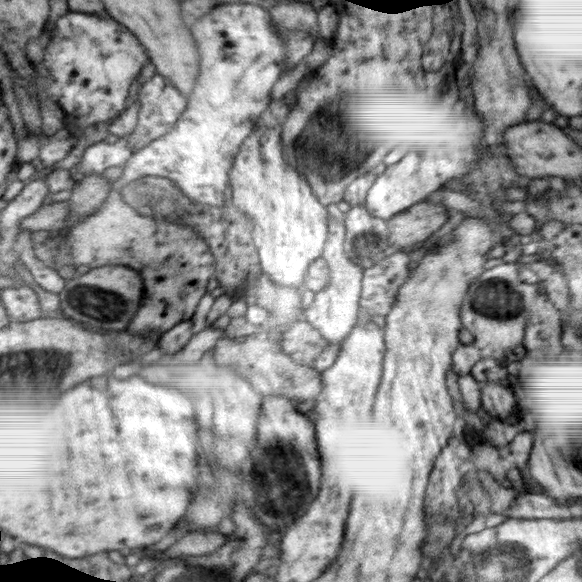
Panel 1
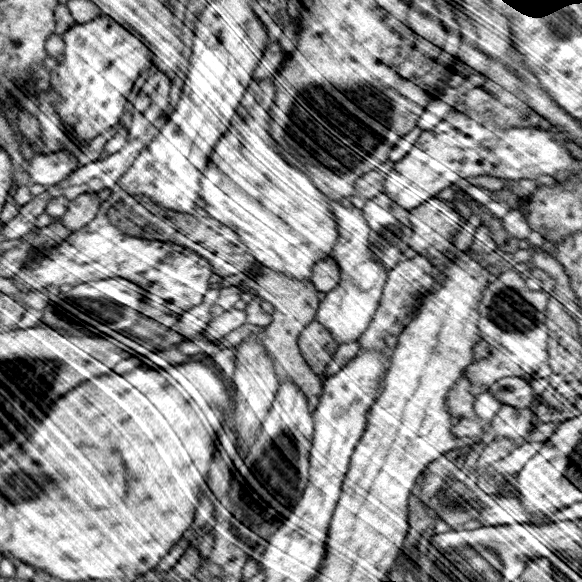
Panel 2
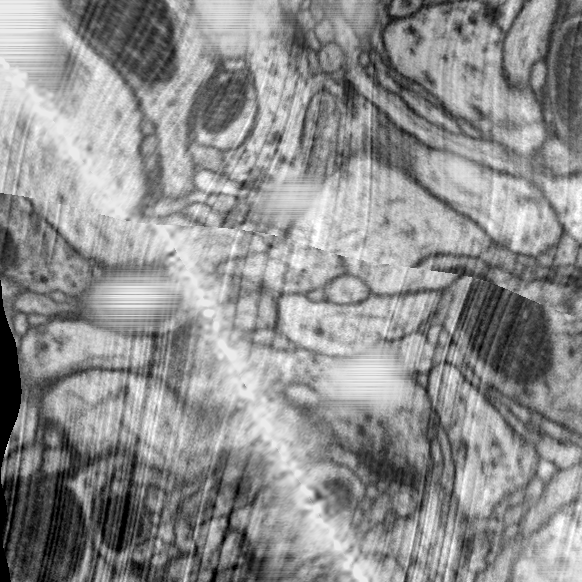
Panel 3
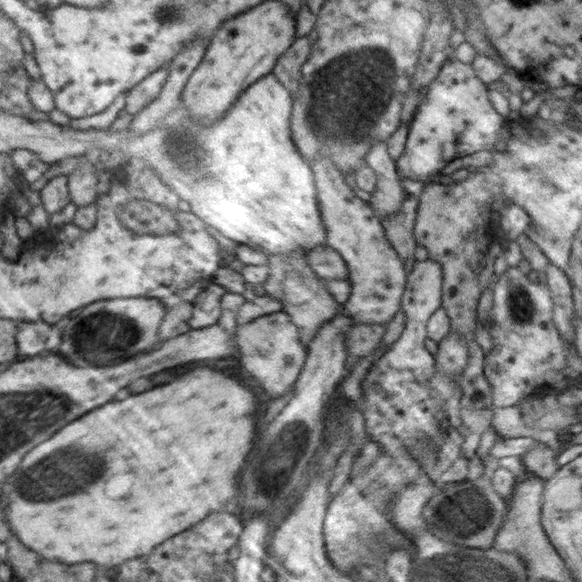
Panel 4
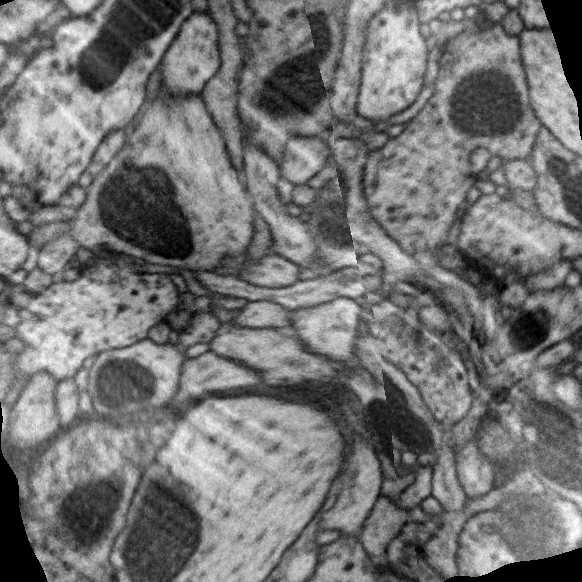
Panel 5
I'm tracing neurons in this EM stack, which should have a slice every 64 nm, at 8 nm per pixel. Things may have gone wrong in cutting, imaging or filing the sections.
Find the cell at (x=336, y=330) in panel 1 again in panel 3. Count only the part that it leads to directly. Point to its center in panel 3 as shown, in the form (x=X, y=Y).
(x=345, y=330)

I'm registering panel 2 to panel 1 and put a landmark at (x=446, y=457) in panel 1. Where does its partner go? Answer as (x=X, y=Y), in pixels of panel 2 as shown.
(x=437, y=464)

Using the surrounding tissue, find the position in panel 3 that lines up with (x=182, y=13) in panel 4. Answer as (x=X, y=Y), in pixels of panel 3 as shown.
(x=526, y=146)

